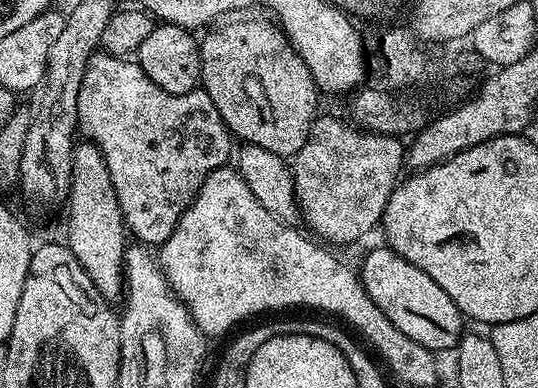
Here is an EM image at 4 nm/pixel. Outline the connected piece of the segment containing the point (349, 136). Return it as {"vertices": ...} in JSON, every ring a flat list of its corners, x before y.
{"vertices":[[321,114,314,120,306,145,290,163,299,214,329,244,352,243,377,230,397,185,396,174,406,167,406,147,397,136,362,131,341,119]]}

